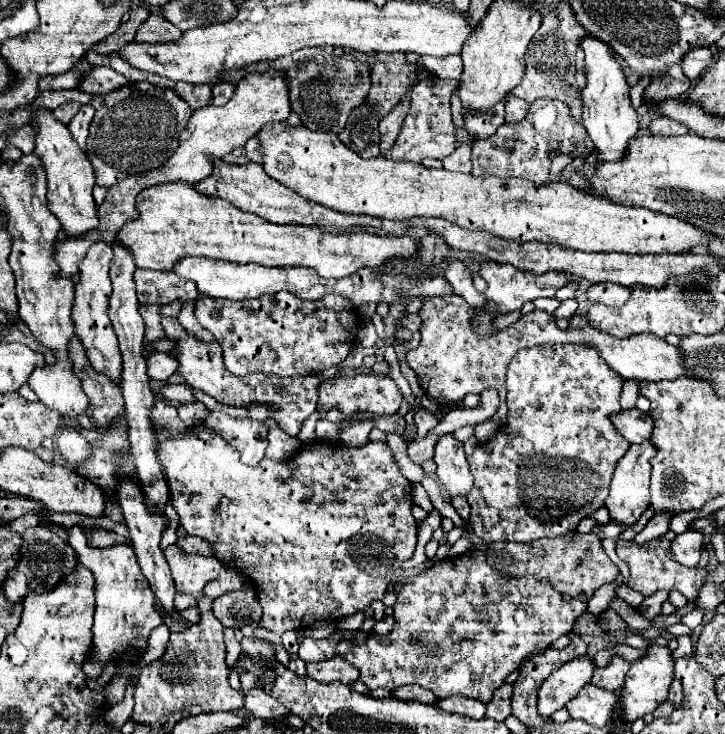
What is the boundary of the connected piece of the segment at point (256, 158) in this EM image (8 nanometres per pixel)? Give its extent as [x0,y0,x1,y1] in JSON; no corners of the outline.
[244,137,260,163]

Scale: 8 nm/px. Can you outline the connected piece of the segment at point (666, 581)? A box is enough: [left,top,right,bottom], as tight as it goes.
[616,537,706,601]

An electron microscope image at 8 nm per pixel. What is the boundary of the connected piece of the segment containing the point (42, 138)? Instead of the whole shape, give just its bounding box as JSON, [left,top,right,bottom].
[32,113,98,237]

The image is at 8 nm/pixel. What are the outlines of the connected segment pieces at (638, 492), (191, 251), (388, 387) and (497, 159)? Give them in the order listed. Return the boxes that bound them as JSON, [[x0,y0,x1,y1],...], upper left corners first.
[[606,441,656,525],[116,181,416,279],[318,375,402,415],[472,99,594,183]]

